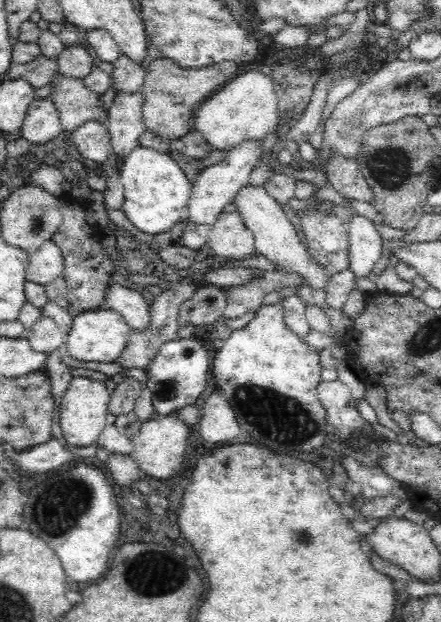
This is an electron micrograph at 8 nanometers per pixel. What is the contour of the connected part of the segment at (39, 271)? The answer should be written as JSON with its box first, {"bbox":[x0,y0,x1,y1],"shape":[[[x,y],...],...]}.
{"bbox":[26,239,63,286],"shape":[[[49,239],[37,251],[29,252],[26,278],[27,281],[45,286],[61,276],[63,268],[61,250],[52,239]]]}

